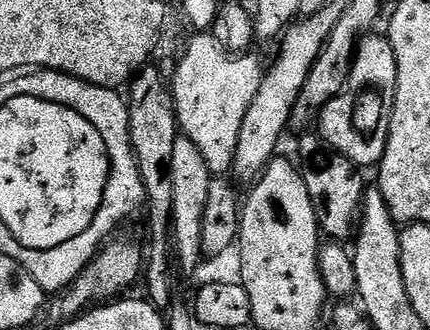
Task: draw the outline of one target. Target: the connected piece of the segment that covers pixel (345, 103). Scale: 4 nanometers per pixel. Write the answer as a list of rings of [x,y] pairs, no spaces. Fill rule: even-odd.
[[[375,34],[360,38],[347,84],[340,95],[333,96],[323,106],[317,120],[317,131],[323,142],[360,169],[374,168],[385,153],[397,89],[397,61],[391,43],[382,34]]]

